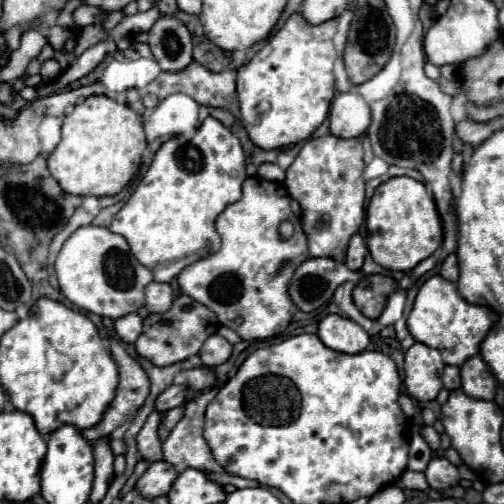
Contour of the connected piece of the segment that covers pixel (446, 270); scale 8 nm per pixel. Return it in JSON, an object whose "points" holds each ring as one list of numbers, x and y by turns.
{"points":[[450,254,450,256,444,260,444,264,442,264,442,268,440,268,440,276,446,278,446,280,450,280,450,282,456,282,456,280,458,280,456,254]]}

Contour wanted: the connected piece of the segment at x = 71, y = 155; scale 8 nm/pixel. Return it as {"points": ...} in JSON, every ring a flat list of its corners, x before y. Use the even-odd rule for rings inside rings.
{"points":[[90,96,82,100,62,124,62,140,48,156,48,170,52,178,68,194,78,196,114,196,132,178,140,166,146,148,142,118,108,96]]}

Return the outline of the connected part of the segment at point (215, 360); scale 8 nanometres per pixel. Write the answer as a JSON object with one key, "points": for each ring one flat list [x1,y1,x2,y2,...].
{"points":[[212,334,200,348,200,358,204,366,224,364,230,358,230,354,232,354,232,344,218,334]]}

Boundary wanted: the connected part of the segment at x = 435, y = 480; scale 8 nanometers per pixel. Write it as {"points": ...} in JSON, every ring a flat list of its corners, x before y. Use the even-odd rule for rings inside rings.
{"points":[[434,458,428,468,426,468,426,478,430,488,434,490,446,490,458,484,458,468,454,464,450,464,446,458]]}

